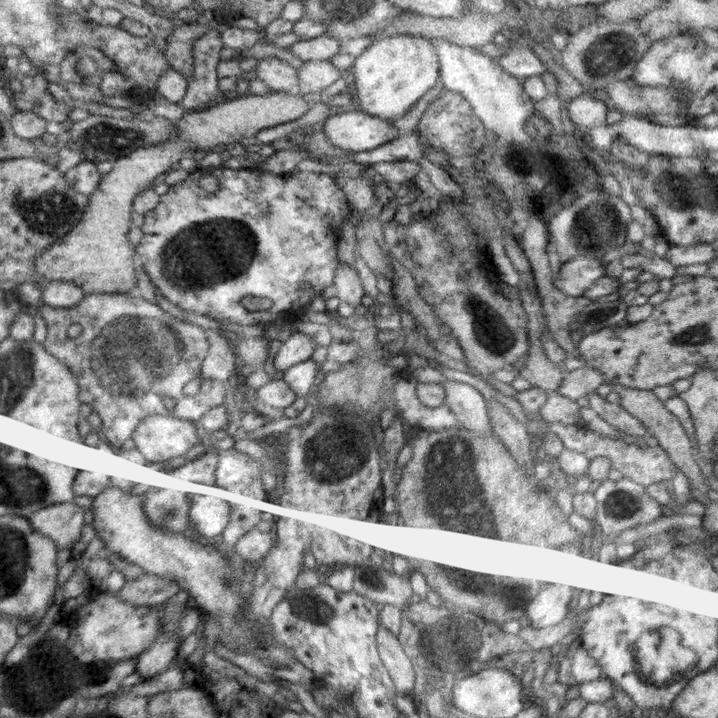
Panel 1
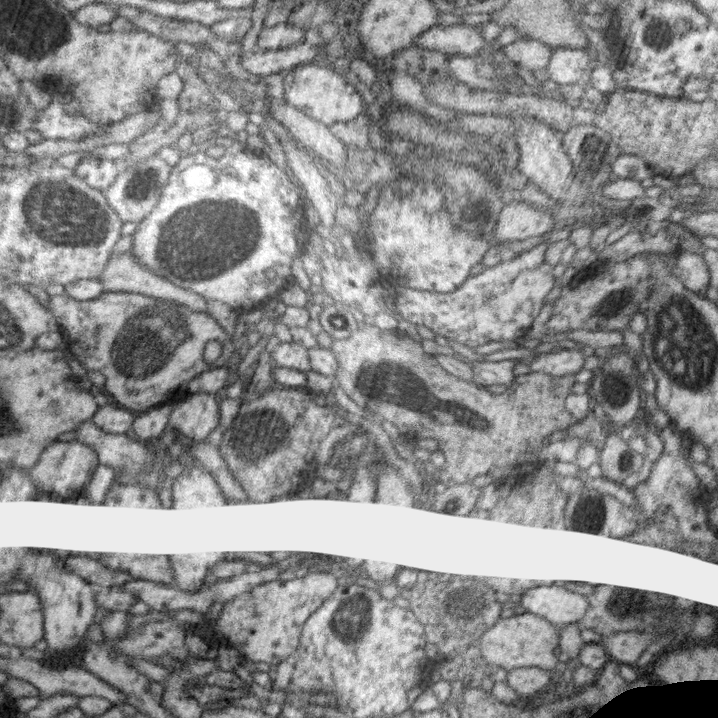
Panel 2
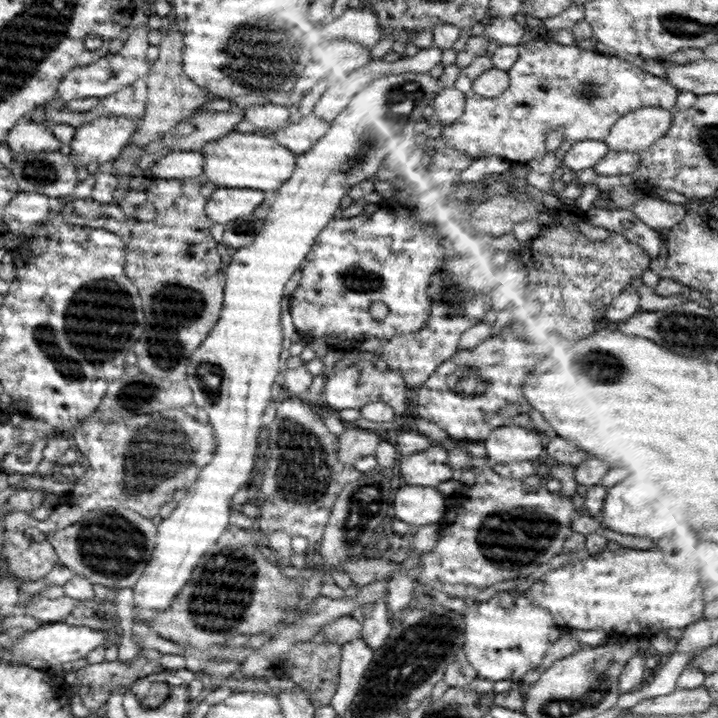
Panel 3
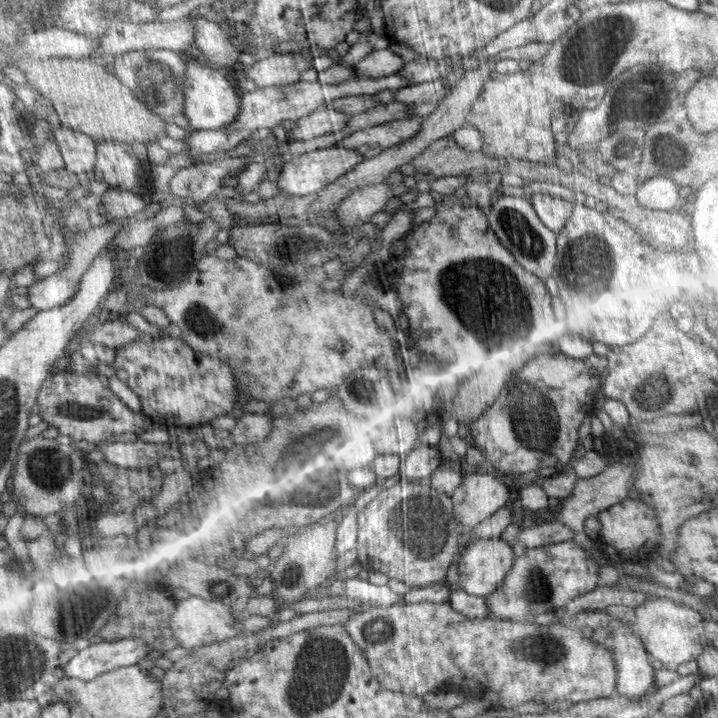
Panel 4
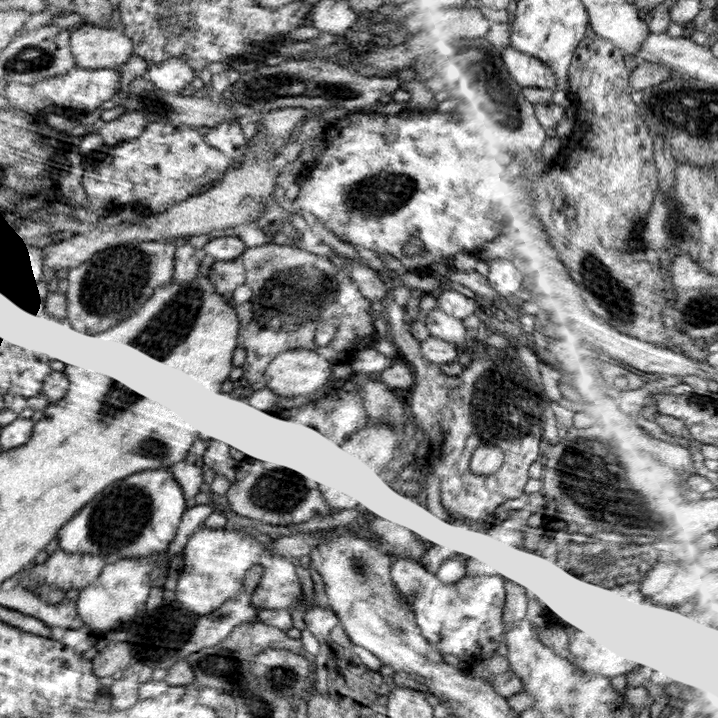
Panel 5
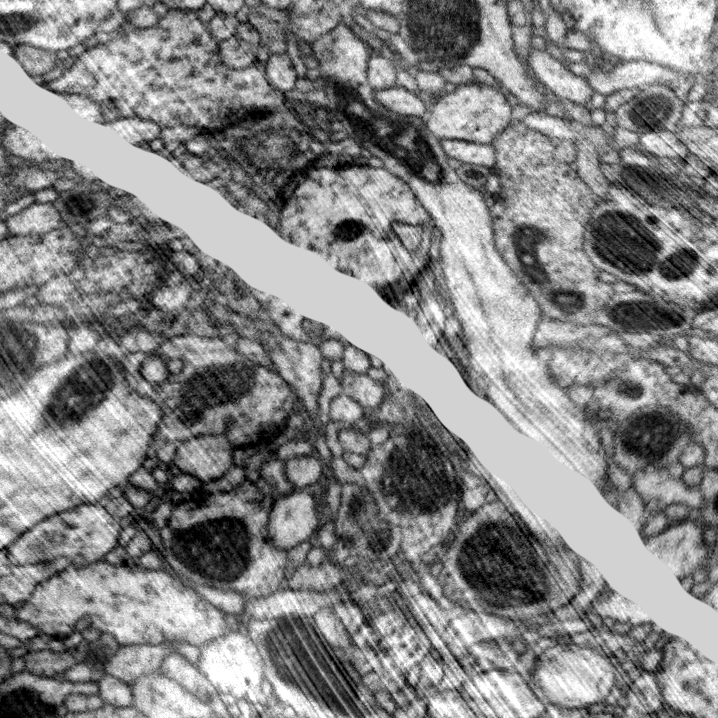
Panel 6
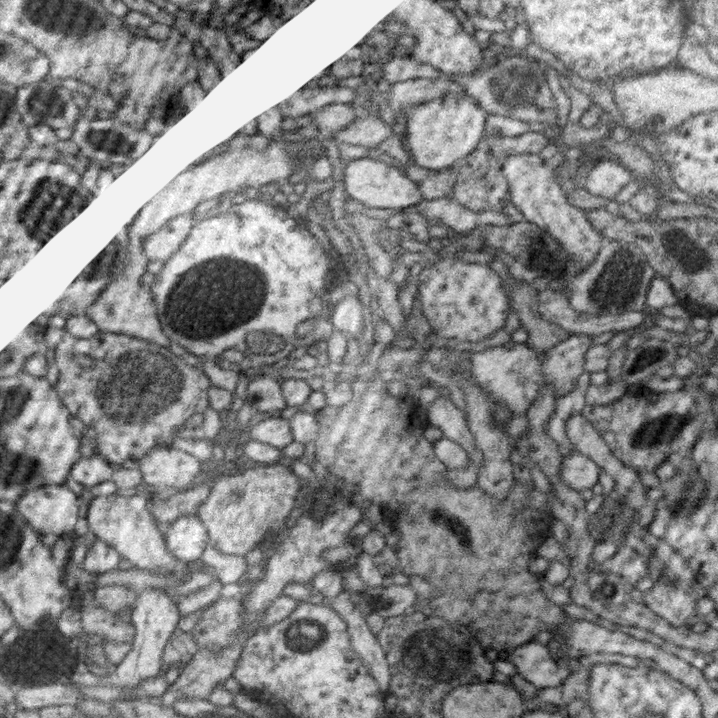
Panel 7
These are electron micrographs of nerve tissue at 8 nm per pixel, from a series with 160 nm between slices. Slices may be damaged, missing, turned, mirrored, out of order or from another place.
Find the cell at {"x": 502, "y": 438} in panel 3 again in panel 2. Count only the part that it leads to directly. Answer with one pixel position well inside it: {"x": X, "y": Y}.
{"x": 197, "y": 416}

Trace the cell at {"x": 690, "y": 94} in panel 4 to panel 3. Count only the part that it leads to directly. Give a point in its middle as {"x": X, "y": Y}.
{"x": 634, "y": 131}

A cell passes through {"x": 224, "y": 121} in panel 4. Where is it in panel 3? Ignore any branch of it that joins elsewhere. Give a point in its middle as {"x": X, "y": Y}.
{"x": 237, "y": 161}

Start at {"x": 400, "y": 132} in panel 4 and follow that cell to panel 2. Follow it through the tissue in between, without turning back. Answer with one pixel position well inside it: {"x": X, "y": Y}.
{"x": 264, "y": 63}

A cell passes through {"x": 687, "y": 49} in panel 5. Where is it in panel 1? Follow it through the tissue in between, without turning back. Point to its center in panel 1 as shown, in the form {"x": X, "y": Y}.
{"x": 656, "y": 140}

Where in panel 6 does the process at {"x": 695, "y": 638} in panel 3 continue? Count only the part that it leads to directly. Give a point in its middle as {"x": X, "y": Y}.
{"x": 22, "y": 631}

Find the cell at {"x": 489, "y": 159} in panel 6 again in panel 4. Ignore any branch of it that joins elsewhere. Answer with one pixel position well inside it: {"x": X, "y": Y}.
{"x": 319, "y": 166}

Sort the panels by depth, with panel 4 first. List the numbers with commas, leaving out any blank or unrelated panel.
4, 2, 7, 1, 5, 6, 3

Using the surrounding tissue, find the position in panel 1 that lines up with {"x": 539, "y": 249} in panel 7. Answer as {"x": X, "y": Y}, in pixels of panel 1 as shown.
{"x": 515, "y": 180}

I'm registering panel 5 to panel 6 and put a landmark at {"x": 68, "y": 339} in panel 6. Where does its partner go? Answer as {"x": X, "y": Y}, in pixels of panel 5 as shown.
{"x": 179, "y": 249}

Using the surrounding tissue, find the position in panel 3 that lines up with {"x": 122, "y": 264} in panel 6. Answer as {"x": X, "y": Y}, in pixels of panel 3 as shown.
{"x": 575, "y": 262}

